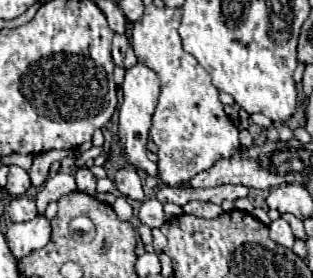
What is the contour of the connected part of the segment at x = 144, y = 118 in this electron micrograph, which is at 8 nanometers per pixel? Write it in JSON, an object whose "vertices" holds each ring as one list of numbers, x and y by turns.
{"vertices":[[138,62,134,64,130,70,126,70,126,78,122,84,124,90,124,102,120,106,120,126,118,126,118,134,124,146,124,158,136,166,138,170,144,170,149,175,156,175,157,163,150,162,146,156,146,142,148,142,148,132,150,132,150,118,154,114,156,102,158,102,158,94,160,94,160,80,158,74,148,68,146,64]]}

